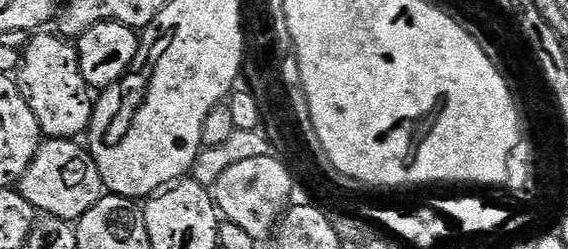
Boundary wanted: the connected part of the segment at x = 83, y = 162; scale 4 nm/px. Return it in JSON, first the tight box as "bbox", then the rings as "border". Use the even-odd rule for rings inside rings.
{"bbox":[18,138,106,223],"border":[[[50,138],[41,141],[30,168],[26,168],[26,172],[20,177],[18,189],[20,195],[40,214],[58,216],[71,223],[75,223],[82,216],[86,216],[86,212],[90,212],[90,208],[94,208],[94,204],[98,204],[98,200],[103,198],[106,193],[104,181],[98,172],[98,164],[94,164],[92,155],[79,141],[71,138]]]}

